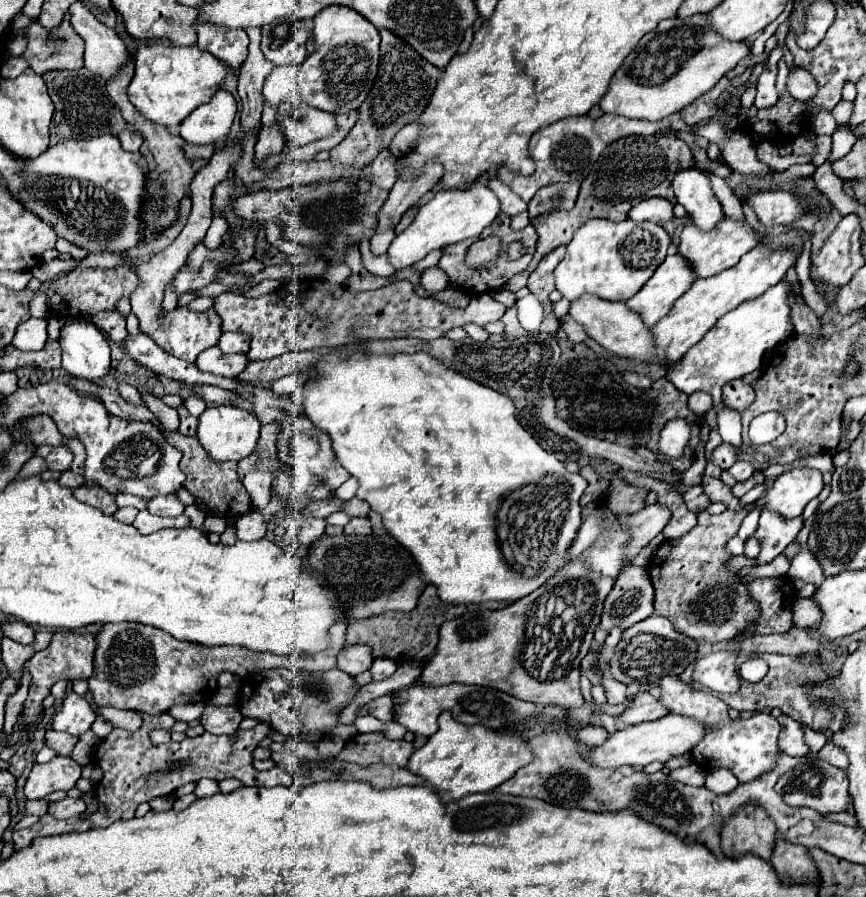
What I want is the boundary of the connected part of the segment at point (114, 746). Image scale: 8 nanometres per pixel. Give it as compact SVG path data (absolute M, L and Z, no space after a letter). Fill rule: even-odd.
M137 712L137 714L143 720L137 732L127 732L119 726L113 726L109 736L105 736L101 744L97 744L95 764L103 770L103 778L99 780L99 786L95 788L95 796L99 800L97 810L93 814L87 814L81 818L69 818L69 820L57 820L45 814L31 828L13 832L15 850L29 846L35 836L53 836L53 834L61 834L61 830L85 832L91 828L105 828L119 818L125 818L125 820L133 818L141 802L149 802L157 796L167 796L175 788L187 782L197 782L201 778L211 778L215 782L223 778L237 778L245 786L279 786L279 784L293 786L293 778L285 770L273 768L267 772L259 772L253 768L251 752L259 746L263 738L271 736L273 728L269 722L259 722L251 730L237 730L233 736L215 736L215 734L205 732L197 738L185 738L183 742L169 742L169 744L157 746L149 740L147 732L163 724L163 714L161 716L149 716L145 712Z

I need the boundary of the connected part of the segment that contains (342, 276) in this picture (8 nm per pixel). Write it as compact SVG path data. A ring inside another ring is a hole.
M339 264L339 266L329 266L329 268L327 268L327 272L325 272L325 280L343 284L343 282L345 282L345 280L349 278L349 274L351 274L351 270L349 270L349 266L347 266L347 264Z

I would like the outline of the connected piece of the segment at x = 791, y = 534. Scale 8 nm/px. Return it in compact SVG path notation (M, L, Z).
M767 508L761 510L761 518L759 518L759 526L755 530L755 534L751 538L759 540L761 552L755 558L755 566L761 564L769 564L777 554L781 554L787 544L793 542L793 538L799 534L799 530L803 528L803 518L785 518L777 512L771 512Z

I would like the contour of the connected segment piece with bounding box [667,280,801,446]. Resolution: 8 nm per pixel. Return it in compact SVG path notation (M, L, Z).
M781 280L779 284L771 286L761 296L743 302L733 312L725 314L711 328L711 332L705 334L705 340L697 342L683 356L681 364L675 370L667 372L667 380L671 384L675 384L675 388L679 388L681 392L693 394L693 392L701 390L713 398L719 434L725 442L741 446L741 414L723 406L721 388L727 382L757 370L761 366L761 358L763 358L765 350L775 348L777 344L785 342L787 338L791 338L795 334L795 326L791 322L791 304L789 304L789 300L795 296L801 296L801 288L787 280Z

